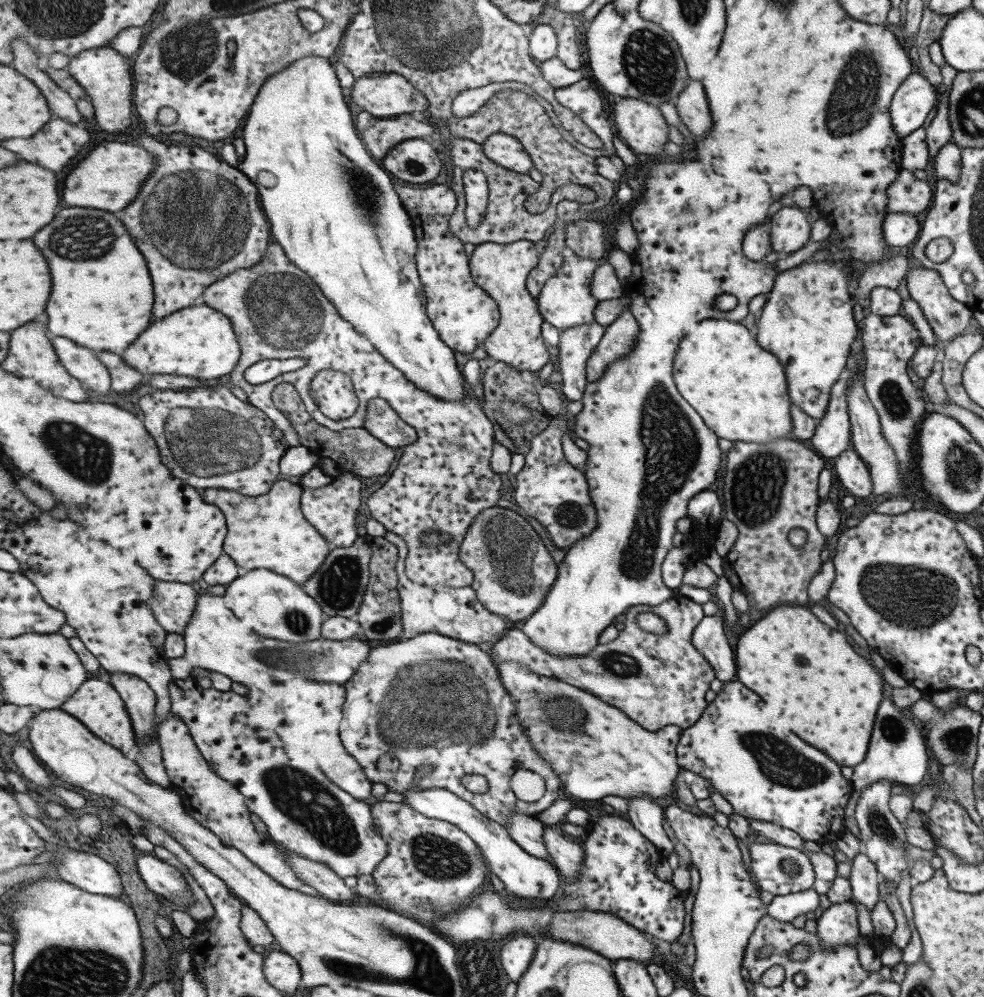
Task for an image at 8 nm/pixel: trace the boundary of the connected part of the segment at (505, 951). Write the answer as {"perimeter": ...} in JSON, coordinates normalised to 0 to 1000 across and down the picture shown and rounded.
{"perimeter":[[[526,939],[514,943],[510,949],[509,963],[515,978],[521,984],[535,979],[540,971],[540,964],[543,963],[547,955],[548,946],[546,941],[540,939]]]}

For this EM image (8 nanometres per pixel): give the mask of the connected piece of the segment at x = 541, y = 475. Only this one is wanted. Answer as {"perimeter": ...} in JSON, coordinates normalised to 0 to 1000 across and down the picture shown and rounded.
{"perimeter":[[[562,418],[556,431],[541,442],[538,455],[533,456],[533,466],[523,475],[523,491],[516,491],[520,501],[555,530],[566,550],[572,552],[586,547],[608,530],[608,513],[599,480],[593,473],[580,467],[572,455],[572,436],[577,431],[574,418]]]}

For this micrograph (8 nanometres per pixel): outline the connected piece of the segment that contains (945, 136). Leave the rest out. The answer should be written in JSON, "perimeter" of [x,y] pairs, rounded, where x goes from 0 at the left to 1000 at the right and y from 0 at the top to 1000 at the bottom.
{"perimeter":[[[955,89],[954,100],[950,115],[940,128],[940,144],[943,148],[943,160],[949,163],[950,153],[966,138],[965,124],[963,123],[963,108],[961,91]]]}

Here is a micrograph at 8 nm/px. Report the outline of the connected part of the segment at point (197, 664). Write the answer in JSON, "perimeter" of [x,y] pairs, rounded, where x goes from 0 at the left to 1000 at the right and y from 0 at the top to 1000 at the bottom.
{"perimeter":[[[210,592],[201,596],[199,609],[187,634],[188,656],[182,660],[173,662],[173,669],[176,672],[177,680],[189,681],[196,679],[196,670],[206,670],[208,672],[224,674],[233,678],[239,684],[245,685],[253,691],[265,691],[272,693],[282,685],[288,685],[279,678],[292,681],[307,680],[326,684],[342,685],[347,688],[353,687],[364,674],[367,666],[375,663],[379,650],[371,645],[371,641],[357,640],[355,642],[332,642],[324,641],[308,646],[290,644],[277,640],[265,640],[255,632],[247,632],[241,618],[231,610],[229,600],[217,600]]]}

